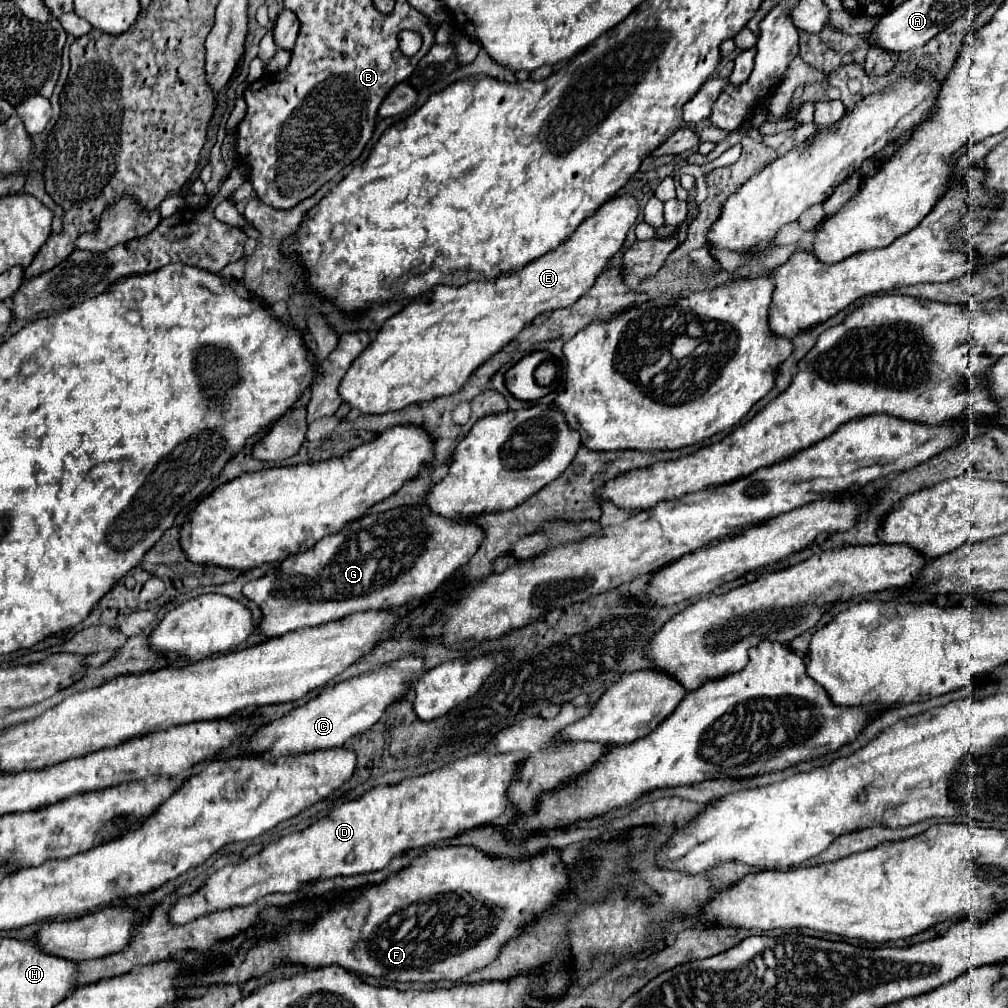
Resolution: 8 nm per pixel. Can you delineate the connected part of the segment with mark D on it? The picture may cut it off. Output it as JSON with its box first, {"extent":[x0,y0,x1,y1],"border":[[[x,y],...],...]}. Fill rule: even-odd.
{"extent":[169,752,527,924],"border":[[[481,752],[459,758],[423,776],[405,778],[391,786],[375,786],[357,800],[349,800],[331,810],[305,830],[283,836],[265,846],[259,854],[213,872],[195,894],[179,898],[171,906],[169,918],[173,924],[187,924],[213,912],[253,904],[273,892],[295,892],[299,884],[375,872],[403,854],[403,850],[427,846],[483,824],[493,824],[507,812],[509,784],[517,778],[515,774],[527,758],[527,752]]]}

